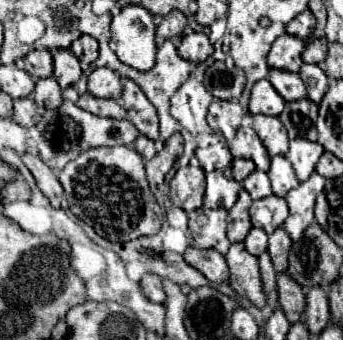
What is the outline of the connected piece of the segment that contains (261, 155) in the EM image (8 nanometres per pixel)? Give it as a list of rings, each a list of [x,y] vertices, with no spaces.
[[[241,126],[237,130],[235,138],[229,142],[229,150],[233,158],[249,158],[255,162],[257,170],[269,170],[269,154],[251,126]]]

